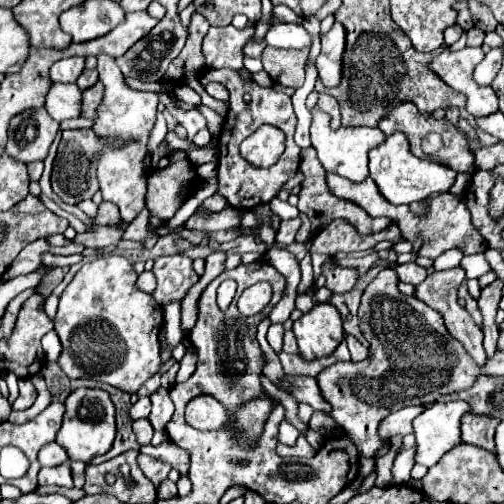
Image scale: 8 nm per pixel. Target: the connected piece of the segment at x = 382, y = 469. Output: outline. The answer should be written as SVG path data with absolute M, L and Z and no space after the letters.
M394 436L391 442L391 448L387 454L376 459L377 478L375 486L387 488L393 484L392 466L397 455L398 448L402 445L402 436Z

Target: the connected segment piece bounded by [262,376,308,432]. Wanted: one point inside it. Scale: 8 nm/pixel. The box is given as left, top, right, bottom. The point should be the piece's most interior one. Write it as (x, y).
(286, 400)

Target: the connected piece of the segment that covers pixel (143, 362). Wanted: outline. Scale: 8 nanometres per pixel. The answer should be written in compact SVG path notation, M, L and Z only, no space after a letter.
M108 254L84 264L62 292L58 314L54 318L54 330L62 342L62 354L58 358L58 366L64 370L64 374L70 380L90 378L120 388L128 394L134 394L150 376L160 372L162 360L160 360L158 334L164 326L162 306L156 308L154 298L136 286L136 278L138 274L124 256Z

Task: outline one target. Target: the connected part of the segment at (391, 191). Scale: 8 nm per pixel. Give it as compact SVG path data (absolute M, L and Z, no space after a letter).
M396 132L386 138L386 144L380 144L370 152L370 178L376 182L378 190L390 204L410 204L424 200L436 192L448 192L454 186L456 172L432 160L416 158L408 150L406 136Z

